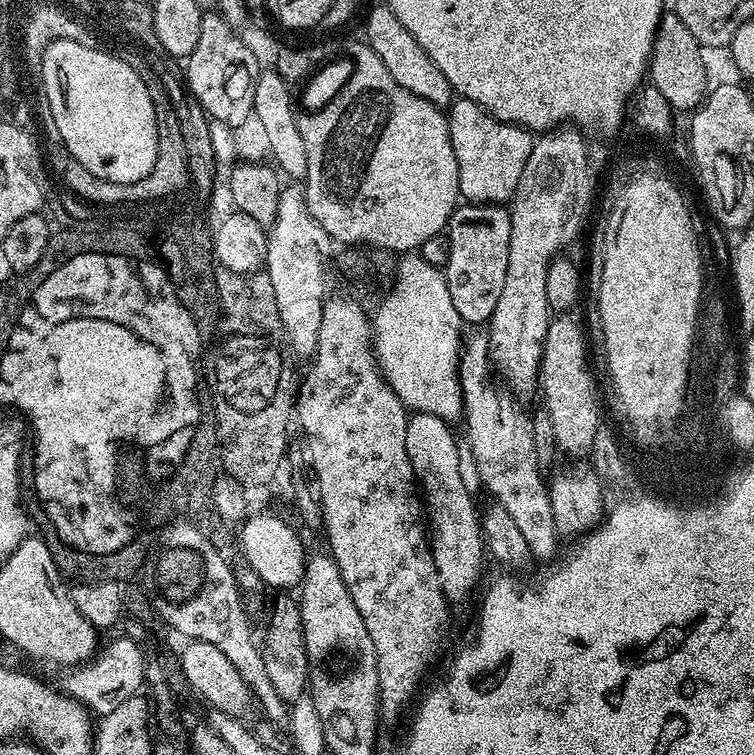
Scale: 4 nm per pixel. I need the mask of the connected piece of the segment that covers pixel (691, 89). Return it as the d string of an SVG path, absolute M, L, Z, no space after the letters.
M665 11L660 17L660 25L656 28L656 37L652 43L650 84L658 90L658 94L662 94L662 98L666 98L666 102L670 102L677 113L688 114L699 108L710 91L708 68L704 65L703 54L702 46L694 34L686 30L686 22L682 22L675 11Z

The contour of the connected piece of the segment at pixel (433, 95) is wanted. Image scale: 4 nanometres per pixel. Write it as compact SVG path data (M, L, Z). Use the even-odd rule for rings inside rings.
M380 2L377 8L369 7L364 22L364 32L368 35L365 36L366 42L374 50L374 54L382 58L386 70L390 70L390 78L394 78L394 82L398 82L402 90L410 90L410 94L426 98L426 102L438 109L447 110L452 107L454 93L450 82L446 82L446 74L442 74L442 70L438 70L438 66L430 62L430 54L426 54L422 46L418 46L414 34L410 34L410 30L406 30L406 26L398 22L398 14L394 14L394 10L390 10L387 3Z

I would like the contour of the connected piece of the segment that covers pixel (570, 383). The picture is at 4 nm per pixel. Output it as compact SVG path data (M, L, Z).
M556 314L549 319L544 349L540 359L539 391L544 391L542 407L549 411L551 423L554 426L554 438L557 449L561 453L569 452L569 457L580 458L583 454L591 453L594 434L602 426L600 420L600 400L596 397L596 380L592 377L592 368L588 365L588 344L584 341L584 332L572 314Z

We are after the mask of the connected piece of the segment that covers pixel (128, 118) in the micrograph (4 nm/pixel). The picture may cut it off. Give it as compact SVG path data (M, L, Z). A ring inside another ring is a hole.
M54 40L45 46L41 56L40 78L44 82L44 93L50 102L54 124L62 142L68 147L68 156L82 165L84 171L94 174L99 180L130 186L154 170L154 162L158 158L158 126L154 103L142 79L130 66L109 53L79 45L76 41Z

